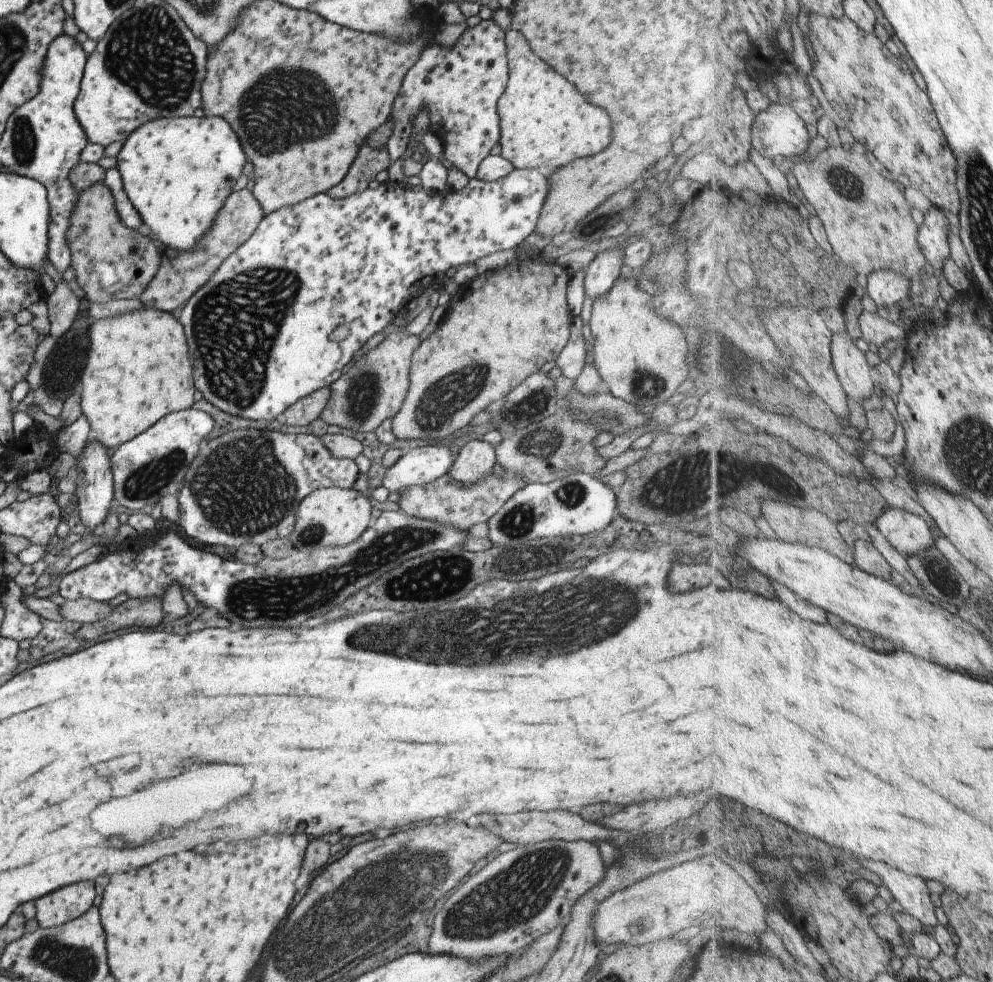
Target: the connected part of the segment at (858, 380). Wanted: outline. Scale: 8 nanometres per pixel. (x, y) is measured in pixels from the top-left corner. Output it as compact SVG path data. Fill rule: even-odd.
M835 333L832 338L834 367L849 397L864 399L875 393L871 364L855 346L849 334Z

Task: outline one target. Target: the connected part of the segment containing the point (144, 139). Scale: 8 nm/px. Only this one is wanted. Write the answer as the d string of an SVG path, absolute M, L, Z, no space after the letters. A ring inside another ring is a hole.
M192 115L144 122L125 137L115 158L123 192L142 220L142 231L173 251L188 251L200 243L200 238L212 227L217 210L232 191L231 186L246 161L235 134L225 120Z

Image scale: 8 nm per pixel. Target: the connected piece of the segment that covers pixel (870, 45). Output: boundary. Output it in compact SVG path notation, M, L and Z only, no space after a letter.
M810 11L809 25L806 31L810 36L811 56L815 58L814 75L855 140L877 158L878 166L892 180L901 183L903 187L919 189L933 206L947 208L959 215L962 202L958 189L956 153L950 147L930 96L917 86L905 60L897 58L885 42L881 42L875 34L869 34L847 16L840 19L827 18Z

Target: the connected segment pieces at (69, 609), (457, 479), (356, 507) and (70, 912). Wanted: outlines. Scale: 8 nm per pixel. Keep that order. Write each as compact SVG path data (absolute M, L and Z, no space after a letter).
M89 599L64 600L58 606L58 613L63 622L94 623L105 618L113 608L105 605L106 602L99 603Z
M476 438L460 446L447 474L458 485L470 485L491 473L495 462L494 447L481 438Z
M321 487L305 495L297 505L294 525L287 538L294 550L320 550L353 542L371 524L369 498L355 490Z
M77 882L59 888L35 902L35 920L39 927L54 927L83 914L95 898L91 882Z

